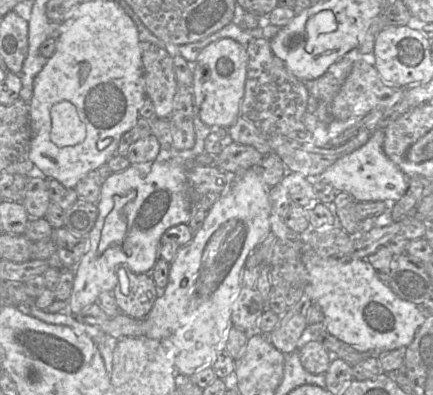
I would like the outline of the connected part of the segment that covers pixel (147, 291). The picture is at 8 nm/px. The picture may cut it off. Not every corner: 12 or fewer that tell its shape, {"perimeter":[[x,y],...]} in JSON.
{"perimeter":[[126,269],[129,293],[113,293],[120,311],[136,319],[151,312],[162,290],[151,274]]}

